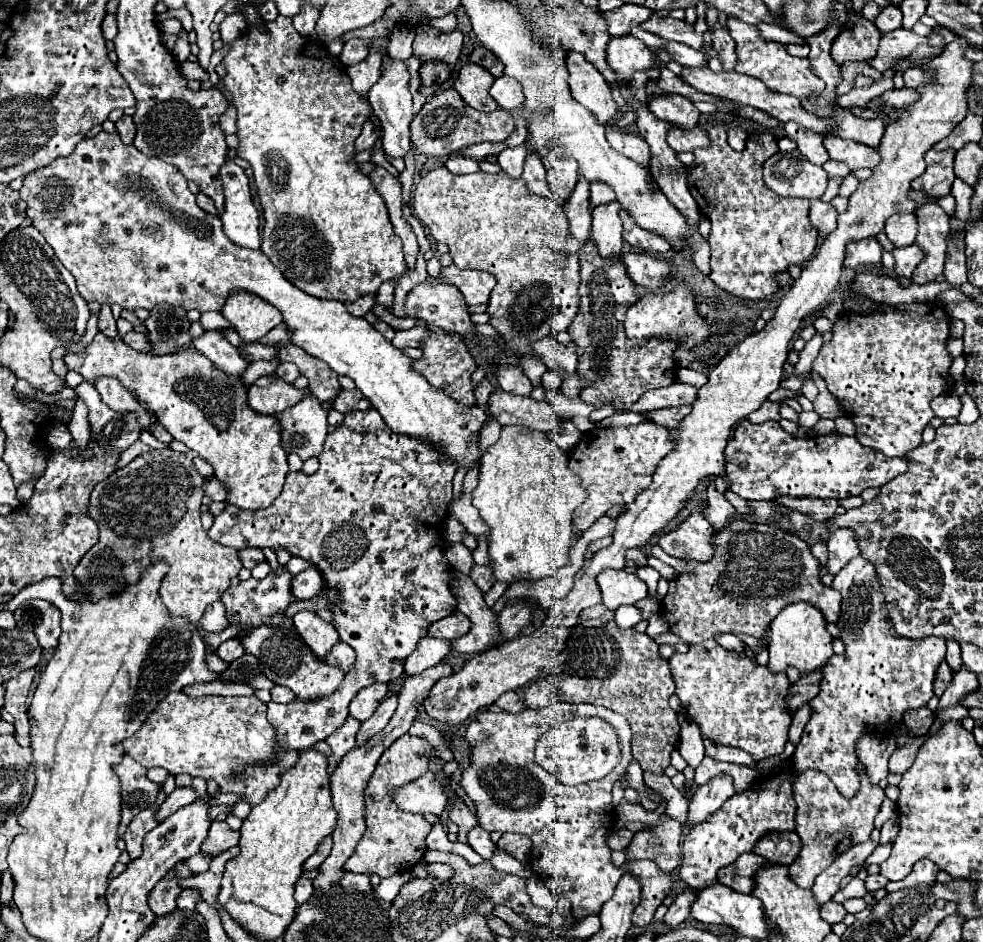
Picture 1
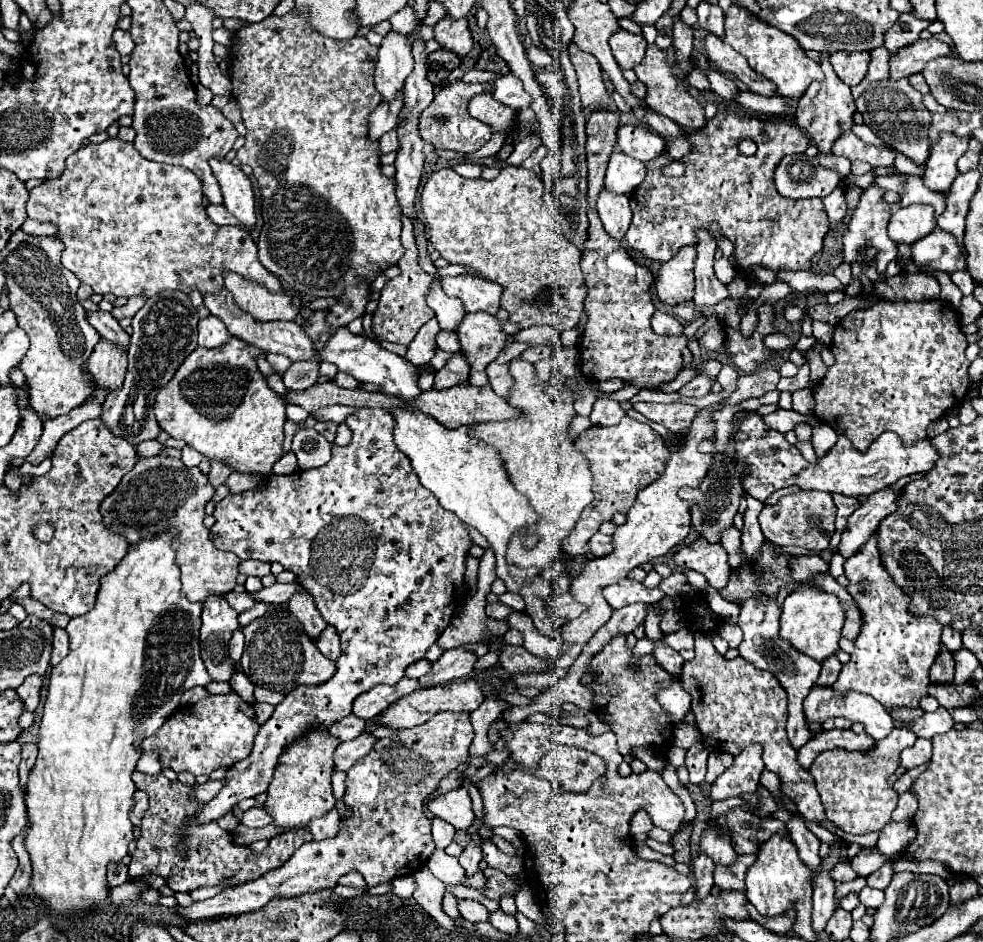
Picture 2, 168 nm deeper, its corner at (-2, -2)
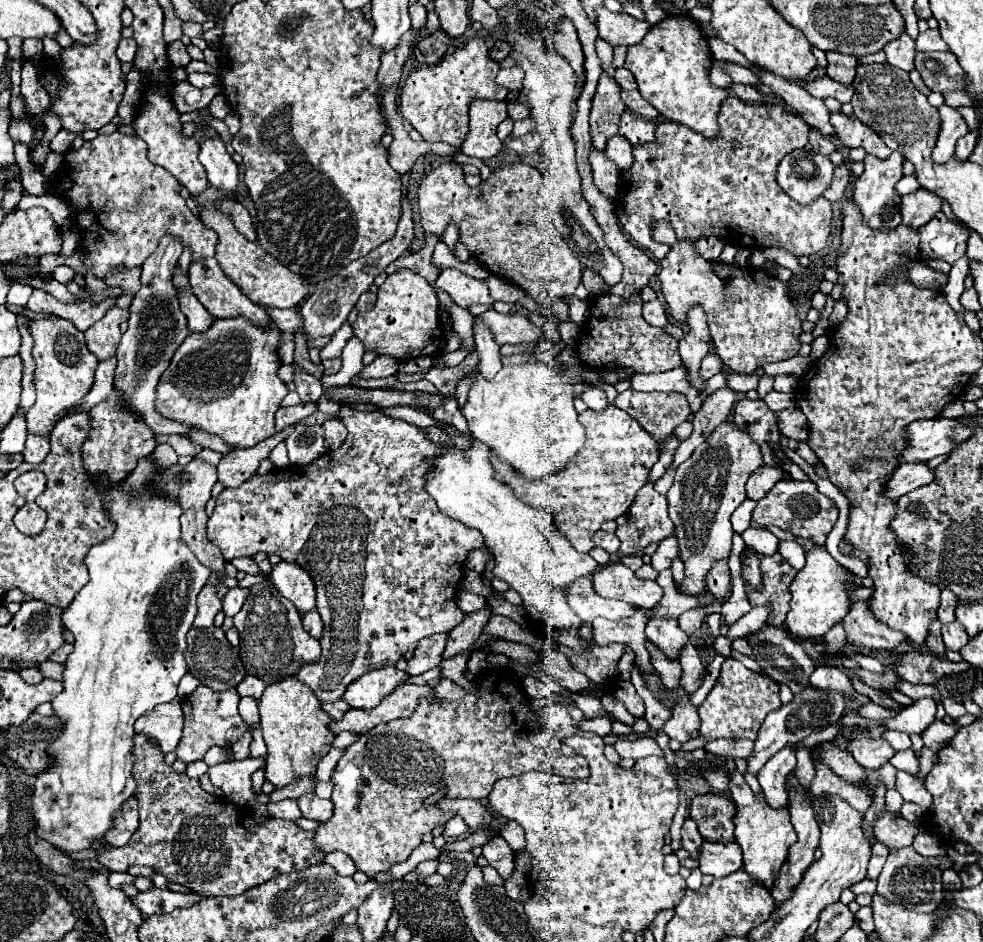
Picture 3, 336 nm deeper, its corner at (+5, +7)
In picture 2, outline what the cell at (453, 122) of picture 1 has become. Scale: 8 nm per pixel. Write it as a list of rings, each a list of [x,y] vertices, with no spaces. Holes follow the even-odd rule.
[[[453,81],[435,91],[433,103],[423,111],[419,121],[419,133],[421,137],[431,143],[435,149],[451,149],[461,153],[473,153],[481,149],[491,139],[491,127],[473,119],[467,111],[467,103],[471,97],[483,92],[493,94],[494,86],[491,83],[465,83],[465,81]]]

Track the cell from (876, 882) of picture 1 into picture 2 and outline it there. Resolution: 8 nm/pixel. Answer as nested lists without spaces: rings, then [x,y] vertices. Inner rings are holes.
[[[885,861],[883,867],[879,867],[875,873],[871,873],[867,877],[867,885],[873,887],[873,889],[885,889],[889,885],[891,877],[893,877],[893,863]]]

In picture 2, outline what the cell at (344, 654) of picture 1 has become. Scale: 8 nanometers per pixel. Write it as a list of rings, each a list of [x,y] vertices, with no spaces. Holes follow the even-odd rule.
[[[327,625],[327,629],[321,633],[321,639],[315,641],[317,649],[331,661],[337,661],[337,657],[341,655],[341,647],[339,647],[339,637],[337,637],[337,631]]]

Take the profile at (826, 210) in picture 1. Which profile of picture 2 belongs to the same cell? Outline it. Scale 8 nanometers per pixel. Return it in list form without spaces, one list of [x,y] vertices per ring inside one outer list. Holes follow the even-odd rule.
[[[837,187],[831,195],[827,195],[823,199],[823,203],[825,203],[825,211],[827,211],[831,223],[837,223],[837,221],[841,221],[845,217],[847,203],[845,203],[845,191],[843,189]]]

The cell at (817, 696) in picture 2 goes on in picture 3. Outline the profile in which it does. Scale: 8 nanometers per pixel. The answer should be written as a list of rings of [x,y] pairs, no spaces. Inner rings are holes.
[[[818,666],[814,674],[810,676],[810,686],[818,690],[838,690],[840,694],[852,698],[856,704],[868,704],[870,698],[864,694],[858,694],[848,680],[844,672],[840,672],[836,666]]]

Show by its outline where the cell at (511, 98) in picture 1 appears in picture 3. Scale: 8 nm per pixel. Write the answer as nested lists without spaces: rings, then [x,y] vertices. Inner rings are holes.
[[[512,66],[512,68],[506,68],[506,70],[498,72],[496,84],[502,86],[502,88],[508,88],[508,90],[520,90],[522,88],[522,78],[524,78],[522,68]]]

